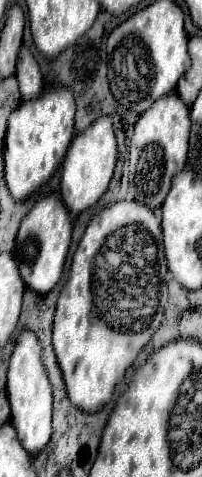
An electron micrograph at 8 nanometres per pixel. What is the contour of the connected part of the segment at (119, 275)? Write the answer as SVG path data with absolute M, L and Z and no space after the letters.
M120 201L94 215L90 223L150 223L150 241L134 225L128 225L128 231L114 231L112 249L122 255L122 265L108 271L106 263L96 263L96 257L110 247L90 245L94 239L86 231L72 257L70 277L56 305L52 343L66 393L72 405L84 413L96 413L110 401L116 383L160 327L168 273L160 221L150 207L138 201Z

